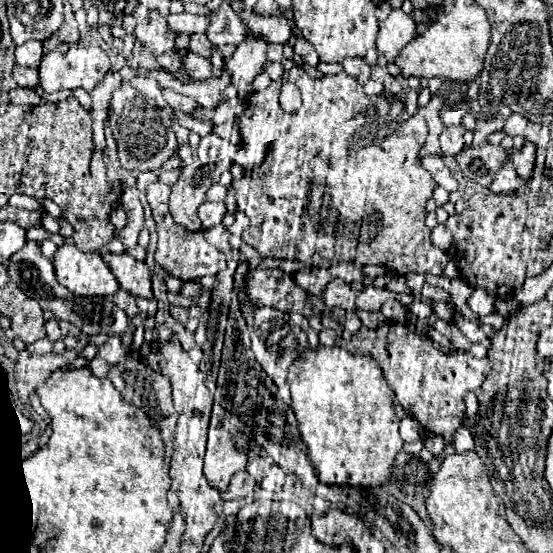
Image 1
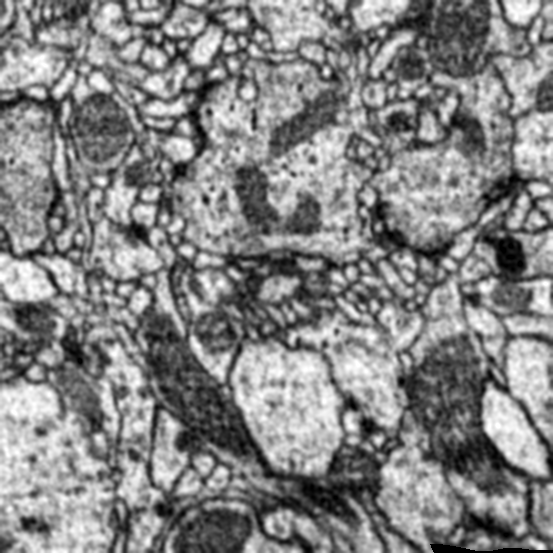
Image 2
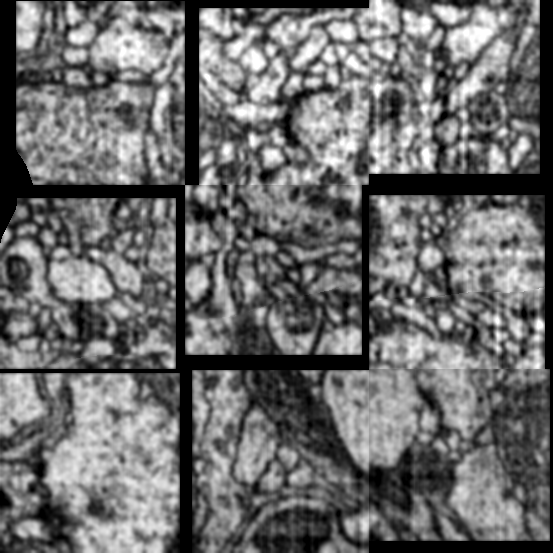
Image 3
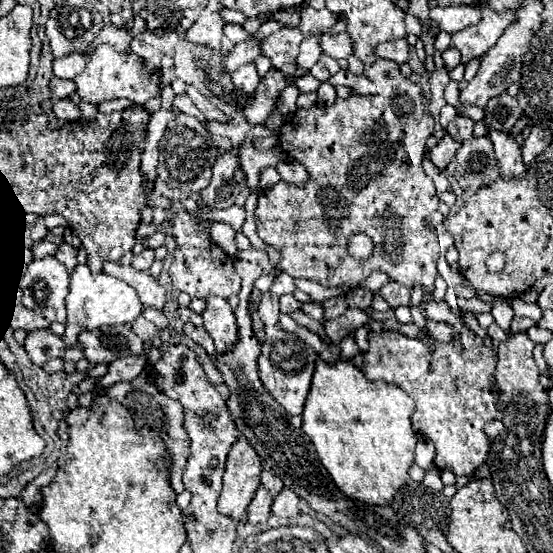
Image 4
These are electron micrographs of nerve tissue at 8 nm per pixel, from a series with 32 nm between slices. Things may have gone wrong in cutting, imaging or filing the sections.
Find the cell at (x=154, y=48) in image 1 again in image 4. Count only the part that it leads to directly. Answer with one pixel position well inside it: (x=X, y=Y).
(x=208, y=32)

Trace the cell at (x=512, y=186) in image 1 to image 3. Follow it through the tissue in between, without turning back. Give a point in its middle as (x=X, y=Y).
(x=496, y=157)

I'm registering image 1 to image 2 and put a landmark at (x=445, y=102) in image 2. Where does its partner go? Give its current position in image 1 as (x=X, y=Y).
(x=522, y=147)

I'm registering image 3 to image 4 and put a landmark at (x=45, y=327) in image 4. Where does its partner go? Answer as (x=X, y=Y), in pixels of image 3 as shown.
(x=21, y=306)

